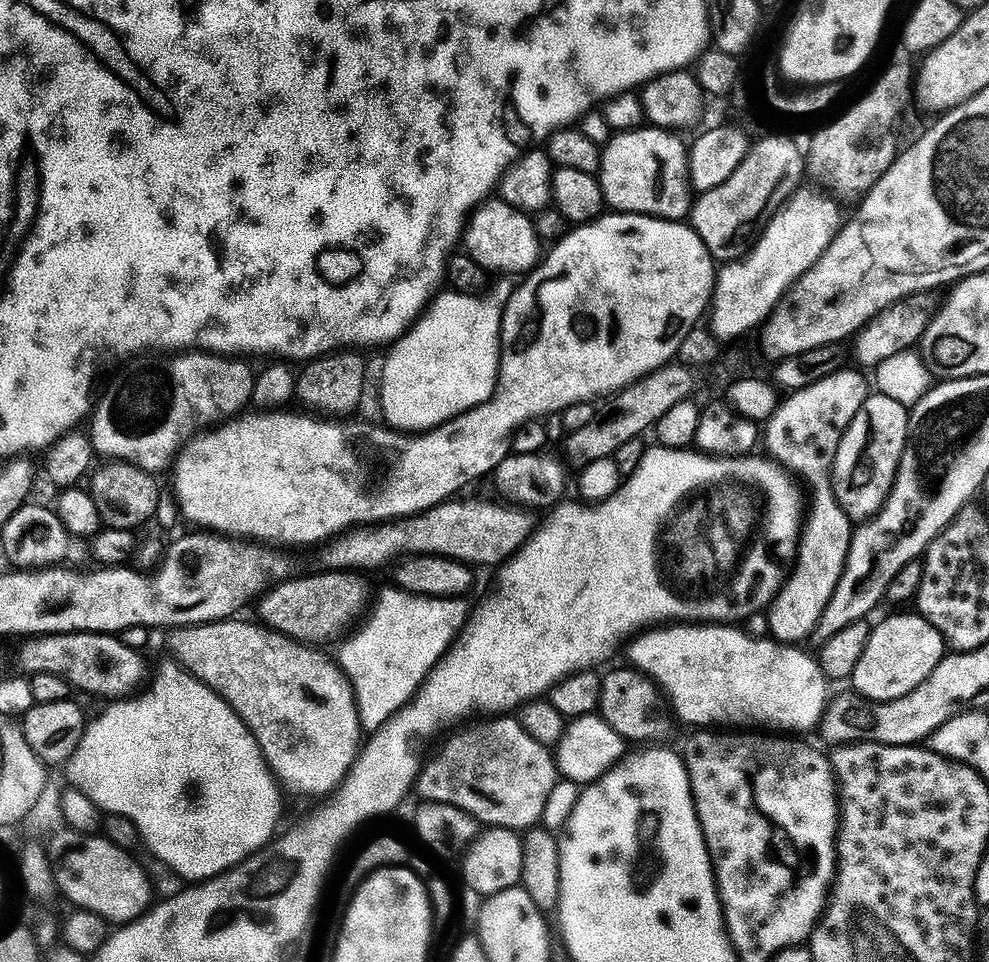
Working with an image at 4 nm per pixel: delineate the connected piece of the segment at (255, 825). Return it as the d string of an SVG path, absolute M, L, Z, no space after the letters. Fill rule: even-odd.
M176 662L162 665L152 680L152 689L145 696L138 695L133 695L131 698L120 698L109 703L112 705L93 724L91 721L85 727L82 742L66 768L69 778L72 779L69 781L80 791L86 793L96 804L96 807L105 813L113 812L116 816L125 816L126 819L132 820L133 826L140 831L145 846L166 867L173 868L182 879L188 880L184 882L213 880L214 877L221 876L223 872L230 871L236 865L244 863L248 857L255 856L257 852L267 848L277 835L276 827L280 824L280 792L282 793L282 788L276 777L273 776L272 769L262 766L260 744L248 729L244 719L236 713L233 706L219 692L209 688L187 668Z

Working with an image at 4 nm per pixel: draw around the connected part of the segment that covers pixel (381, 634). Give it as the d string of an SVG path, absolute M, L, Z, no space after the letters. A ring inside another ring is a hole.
M389 586L376 600L376 609L367 613L368 621L340 648L339 667L352 681L352 691L356 693L356 707L360 709L360 722L365 729L381 728L390 717L411 701L420 690L437 664L448 655L459 633L463 632L469 619L470 607L464 598L442 596L415 596L413 592L402 592Z

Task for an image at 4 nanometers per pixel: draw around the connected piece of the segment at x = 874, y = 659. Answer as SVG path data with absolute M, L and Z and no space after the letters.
M892 616L873 627L866 654L859 656L858 670L854 670L850 684L866 700L897 700L922 686L922 682L934 674L945 655L944 636L937 628L933 628L925 616Z

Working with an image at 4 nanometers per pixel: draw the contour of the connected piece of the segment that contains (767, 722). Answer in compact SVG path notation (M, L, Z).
M672 622L667 626L656 626L651 630L645 631L645 636L637 635L631 641L632 645L628 648L627 663L635 671L644 673L649 680L660 690L661 693L672 703L672 708L676 711L676 716L684 724L693 724L691 727L696 730L712 730L721 724L724 730L767 730L772 734L804 734L811 728L819 729L821 727L824 713L828 711L830 695L828 696L828 687L830 681L820 669L819 659L815 655L807 656L803 652L803 647L793 646L791 644L782 644L775 638L768 640L759 640L756 636L751 636L748 632L743 632L743 627L729 626L727 624L712 624L709 622Z

